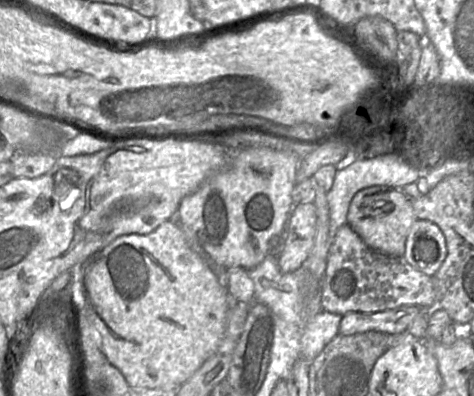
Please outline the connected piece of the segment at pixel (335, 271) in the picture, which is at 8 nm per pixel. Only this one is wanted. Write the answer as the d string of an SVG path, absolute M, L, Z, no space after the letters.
M348 223L342 225L327 258L321 284L322 310L343 316L350 312L374 313L400 306L417 306L426 310L436 308L437 294L432 277L412 267L403 257L392 257L371 249Z

